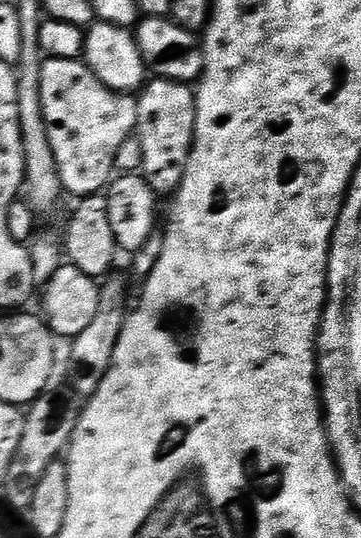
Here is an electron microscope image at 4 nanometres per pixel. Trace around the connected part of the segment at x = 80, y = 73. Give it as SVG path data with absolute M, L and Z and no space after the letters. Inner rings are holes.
M83 59L53 60L42 63L42 114L46 118L46 134L50 134L50 146L54 150L54 162L58 162L58 174L67 195L83 198L103 193L114 179L118 150L134 136L138 118L137 97L107 88L88 69Z

